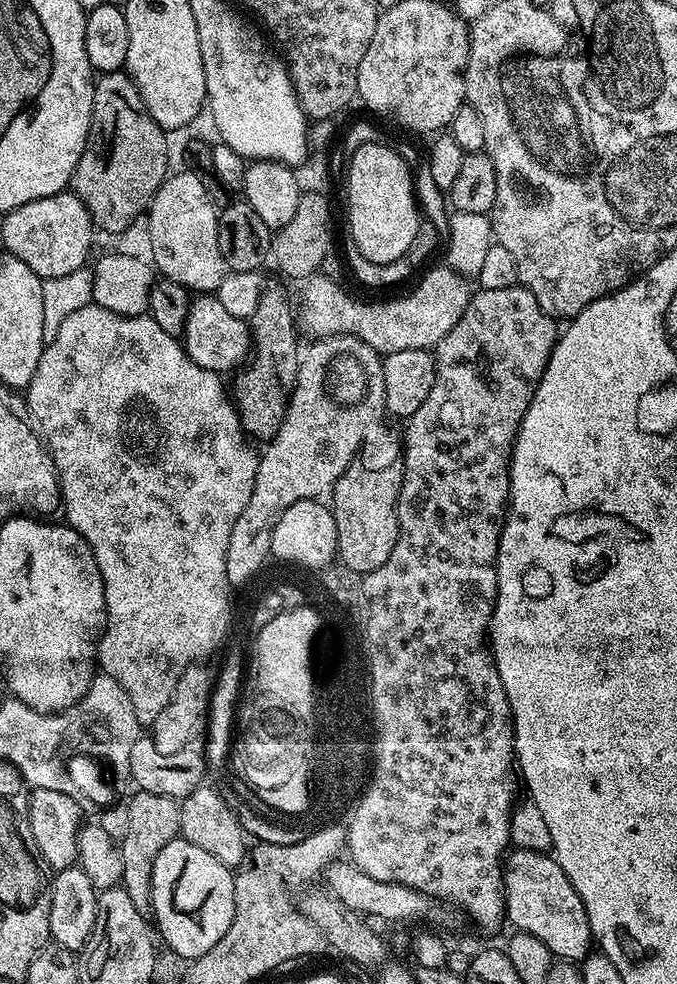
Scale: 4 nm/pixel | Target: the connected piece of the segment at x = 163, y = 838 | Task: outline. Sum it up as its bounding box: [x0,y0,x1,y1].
[118,791,180,910]

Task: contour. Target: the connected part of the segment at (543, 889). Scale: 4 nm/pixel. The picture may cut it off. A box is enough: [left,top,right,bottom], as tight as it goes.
[504,848,594,962]

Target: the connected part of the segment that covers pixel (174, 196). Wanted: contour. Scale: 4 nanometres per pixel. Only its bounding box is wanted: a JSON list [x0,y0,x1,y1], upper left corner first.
[146,170,226,294]

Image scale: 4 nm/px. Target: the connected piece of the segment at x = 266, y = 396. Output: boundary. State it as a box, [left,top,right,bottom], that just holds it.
[230,284,302,442]

